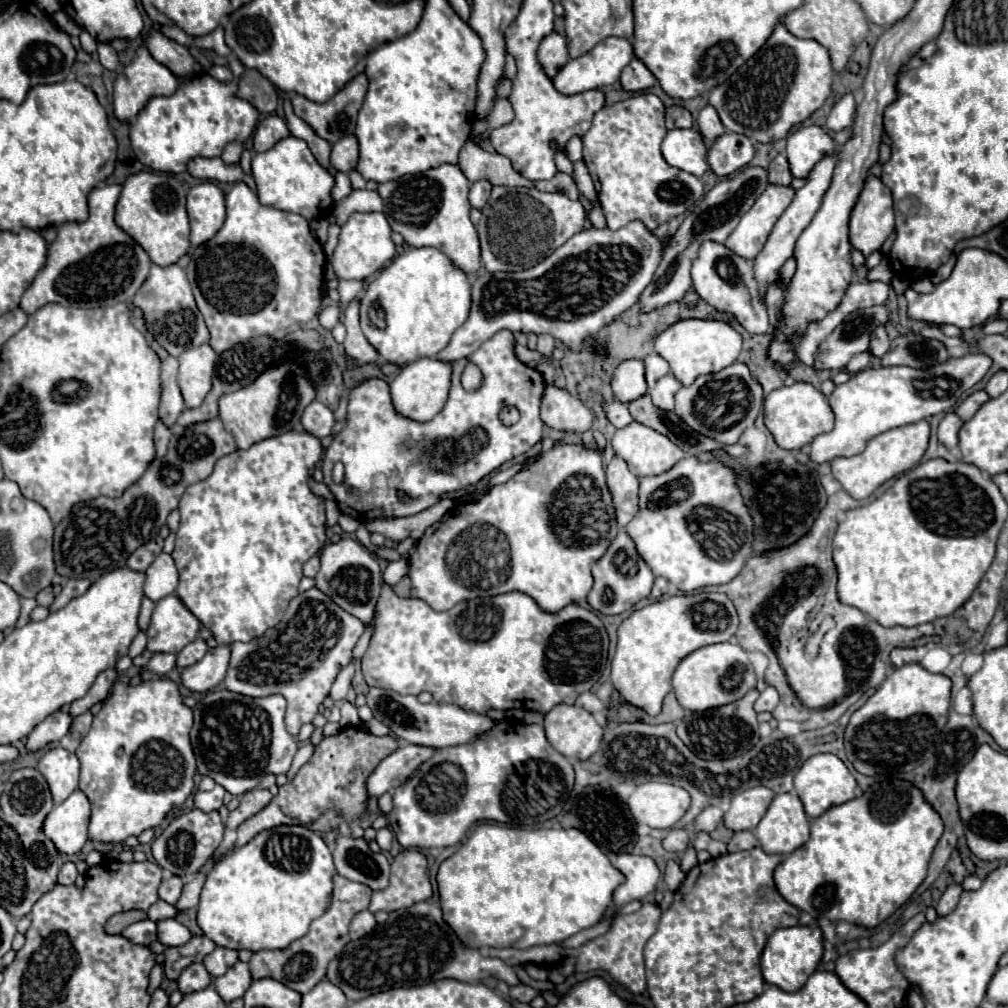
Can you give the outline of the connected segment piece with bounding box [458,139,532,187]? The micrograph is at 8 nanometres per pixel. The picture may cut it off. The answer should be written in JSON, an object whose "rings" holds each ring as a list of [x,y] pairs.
{"rings":[[[472,139],[466,141],[458,161],[460,171],[468,181],[488,179],[492,185],[512,185],[512,187],[532,187],[532,182],[518,175],[508,157],[500,153],[488,153]]]}

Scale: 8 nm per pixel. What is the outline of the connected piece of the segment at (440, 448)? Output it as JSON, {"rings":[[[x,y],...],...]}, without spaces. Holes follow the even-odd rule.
{"rings":[[[498,331],[492,339],[484,341],[468,359],[458,359],[454,363],[454,371],[452,371],[450,399],[444,405],[444,409],[434,419],[430,419],[426,423],[402,417],[394,409],[392,399],[390,399],[390,389],[388,389],[388,383],[384,379],[366,379],[366,381],[358,383],[356,387],[352,387],[350,395],[348,395],[346,425],[332,439],[332,445],[328,447],[328,451],[324,453],[324,459],[322,459],[324,483],[334,493],[334,497],[338,501],[338,509],[342,513],[354,517],[360,523],[368,523],[372,519],[394,519],[394,517],[416,515],[416,513],[432,507],[440,499],[440,495],[476,485],[482,477],[486,477],[488,473],[498,469],[502,463],[506,463],[518,455],[528,453],[542,439],[542,431],[544,431],[544,423],[540,419],[540,401],[544,395],[544,377],[538,369],[524,365],[516,357],[514,345],[516,345],[516,339],[514,339],[512,331]],[[466,363],[478,365],[484,373],[484,383],[474,393],[464,391],[460,385],[460,375],[462,375]],[[506,405],[514,405],[520,411],[520,421],[512,427],[504,427],[498,421],[498,411]],[[410,445],[420,445],[424,451],[424,457],[418,457],[418,453],[410,453]],[[338,459],[344,463],[344,481],[342,483],[332,481],[332,465],[328,465],[328,461],[334,463]],[[378,473],[388,477],[388,489],[380,489],[380,487],[372,485],[372,477]],[[398,491],[406,493],[406,497],[410,501],[400,503]]]}

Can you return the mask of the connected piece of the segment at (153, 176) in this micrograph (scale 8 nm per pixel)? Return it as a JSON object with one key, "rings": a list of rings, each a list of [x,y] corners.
{"rings":[[[142,171],[130,175],[122,185],[116,205],[118,225],[146,249],[150,259],[160,265],[172,265],[190,249],[190,223],[186,215],[186,187],[166,173]]]}

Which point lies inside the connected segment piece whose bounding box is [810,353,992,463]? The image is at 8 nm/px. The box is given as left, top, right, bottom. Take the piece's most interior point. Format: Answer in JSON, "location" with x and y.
{"location":[875,400]}

